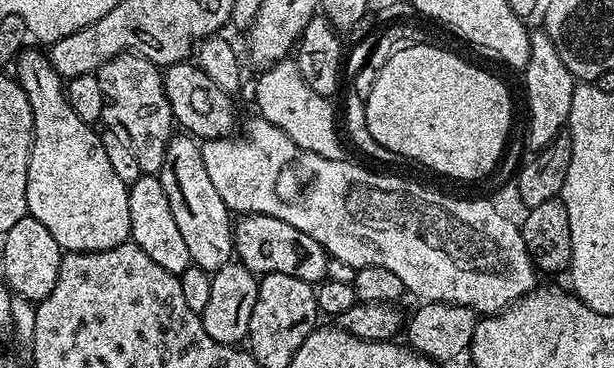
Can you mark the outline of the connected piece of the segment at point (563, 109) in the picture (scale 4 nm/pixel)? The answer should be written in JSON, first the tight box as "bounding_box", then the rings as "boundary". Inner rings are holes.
{"bounding_box":[524,29,576,152],"boundary":[[[537,29],[530,30],[530,55],[524,71],[526,106],[530,109],[530,131],[526,134],[526,142],[534,152],[541,152],[563,133],[572,108],[572,92],[576,80],[572,72],[568,72],[564,60],[560,60],[560,52],[556,52],[556,44],[552,44],[545,29]]]}

